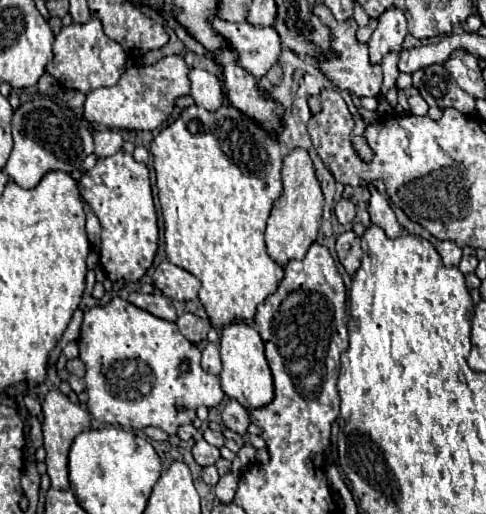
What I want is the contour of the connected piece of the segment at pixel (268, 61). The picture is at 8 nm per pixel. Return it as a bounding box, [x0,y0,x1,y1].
[212,20,280,78]

